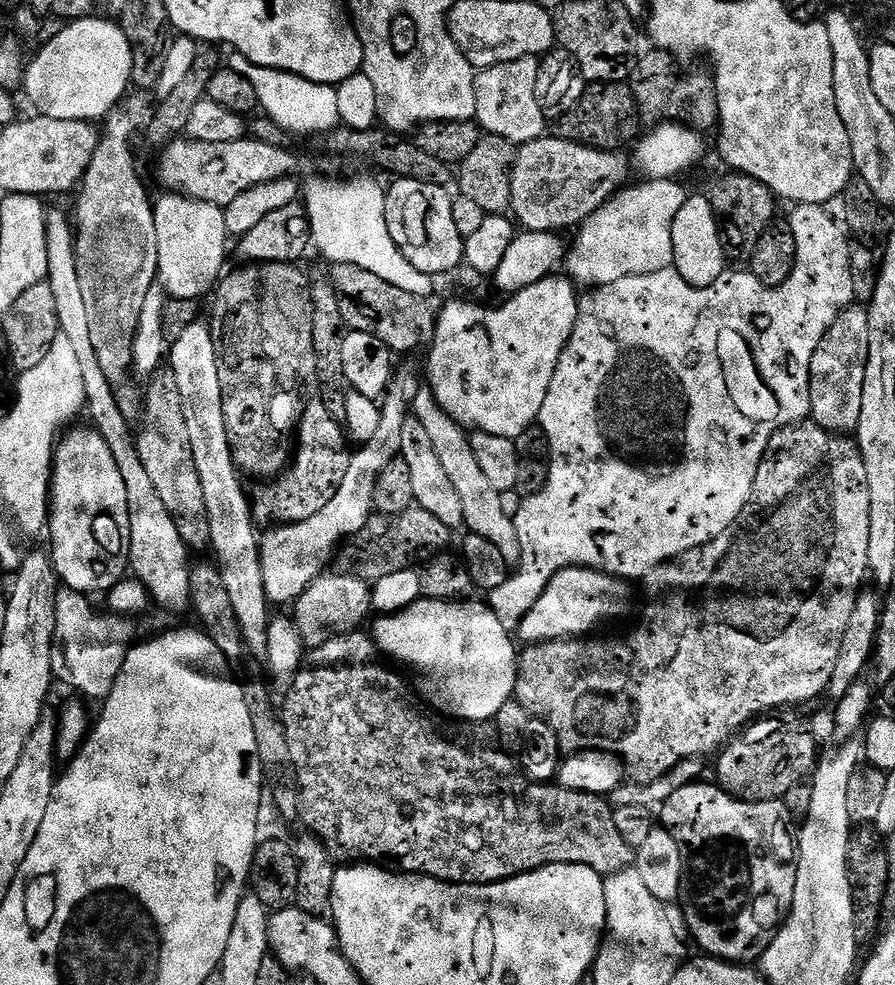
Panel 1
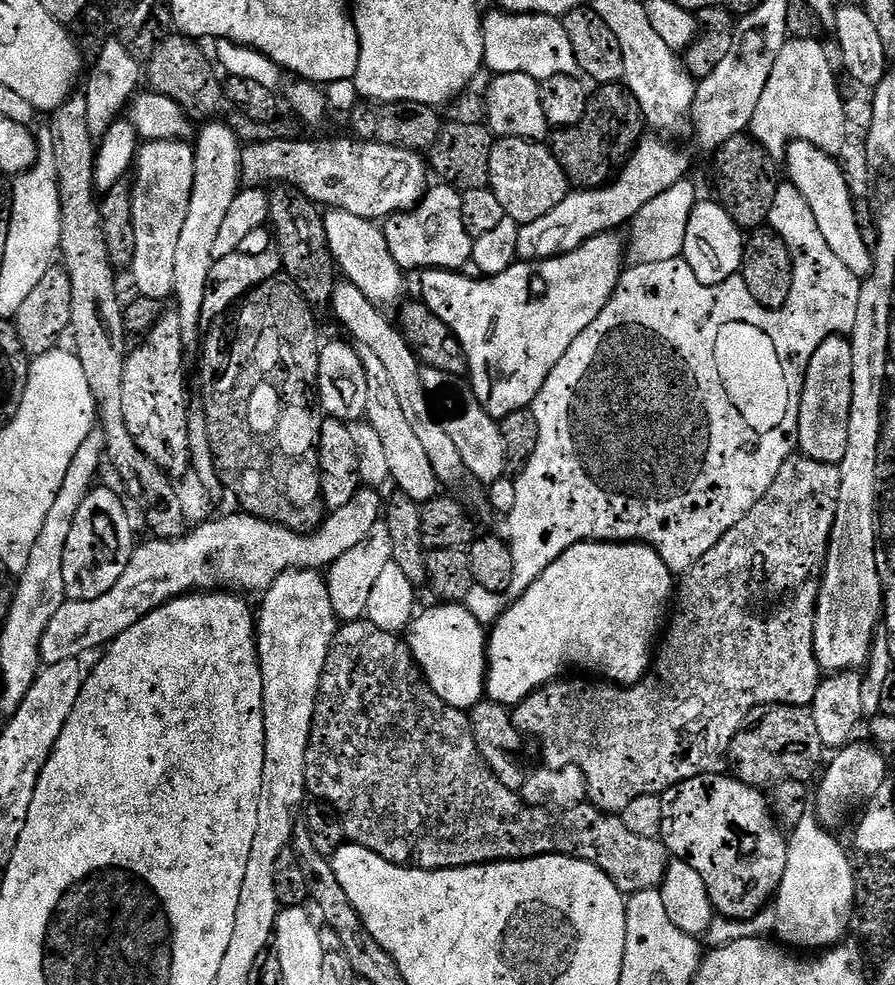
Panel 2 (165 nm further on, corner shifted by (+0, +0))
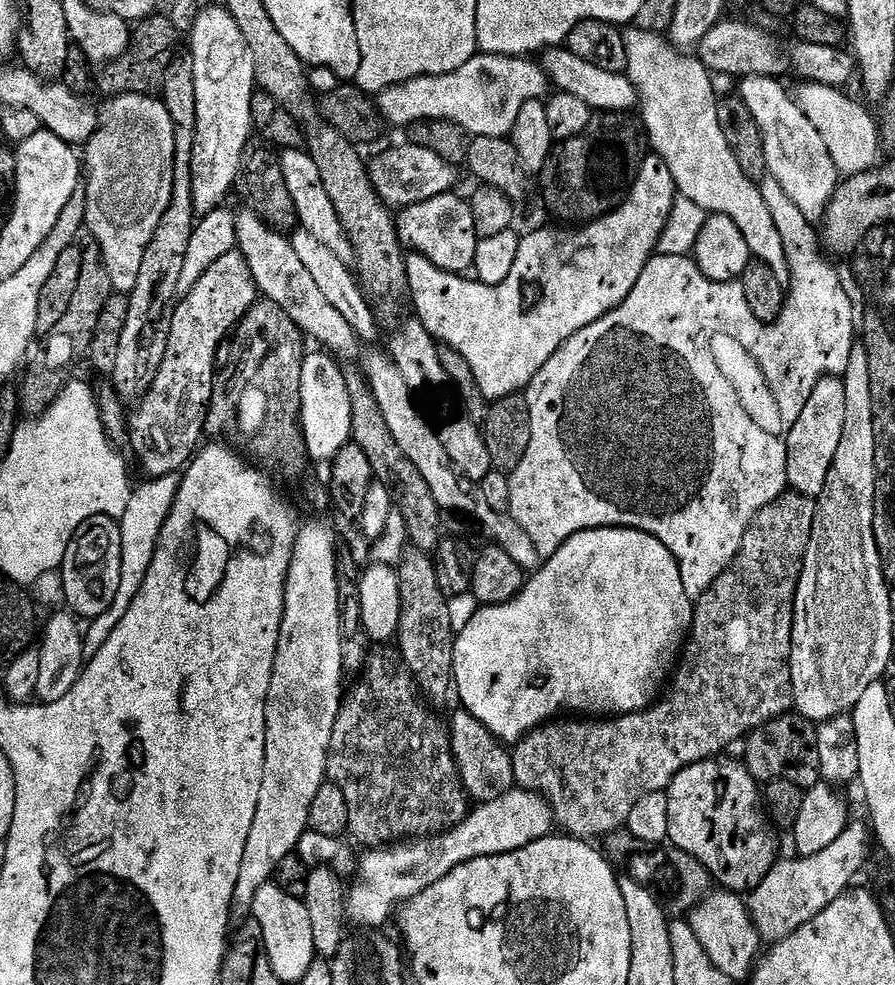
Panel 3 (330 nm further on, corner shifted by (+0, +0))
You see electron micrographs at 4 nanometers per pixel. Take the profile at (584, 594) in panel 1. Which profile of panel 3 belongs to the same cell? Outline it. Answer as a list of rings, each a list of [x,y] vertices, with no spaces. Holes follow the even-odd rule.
[[[591,528],[574,534],[553,556],[547,557],[535,572],[524,581],[524,589],[512,600],[504,604],[481,606],[470,618],[466,628],[456,633],[456,645],[452,651],[454,670],[452,683],[455,695],[460,695],[459,703],[482,726],[486,726],[505,745],[515,745],[516,741],[527,736],[533,728],[540,727],[553,718],[564,714],[591,714],[596,718],[615,718],[630,712],[641,712],[661,695],[678,657],[692,630],[693,597],[686,594],[678,562],[662,546],[658,538],[637,528]]]

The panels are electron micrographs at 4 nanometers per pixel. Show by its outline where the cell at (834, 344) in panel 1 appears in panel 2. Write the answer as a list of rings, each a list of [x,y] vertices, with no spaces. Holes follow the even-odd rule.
[[[843,335],[831,336],[811,356],[799,406],[799,451],[814,461],[839,465],[846,454],[850,403],[853,398],[853,348]]]

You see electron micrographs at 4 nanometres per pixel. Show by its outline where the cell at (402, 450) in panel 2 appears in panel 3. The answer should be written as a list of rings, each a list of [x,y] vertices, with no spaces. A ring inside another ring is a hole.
[[[244,210],[244,213],[236,216],[236,248],[244,256],[246,266],[250,268],[257,293],[263,299],[282,306],[282,310],[290,314],[290,318],[305,337],[313,336],[322,343],[319,345],[327,346],[341,361],[355,361],[352,359],[356,355],[357,359],[362,352],[357,332],[352,329],[350,322],[346,322],[346,318],[342,318],[342,314],[338,314],[338,310],[334,310],[334,306],[330,306],[330,302],[322,295],[322,290],[318,290],[314,283],[314,277],[306,271],[306,265],[298,259],[291,239],[284,235],[283,231],[273,228],[251,210]]]

